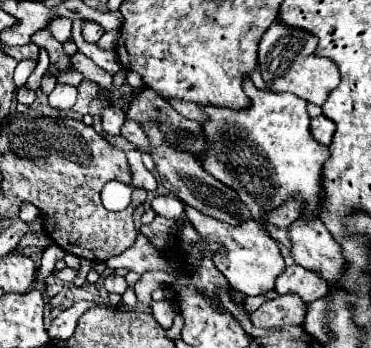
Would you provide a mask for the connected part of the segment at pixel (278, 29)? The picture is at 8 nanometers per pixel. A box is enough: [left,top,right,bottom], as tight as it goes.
[257,22,339,106]

